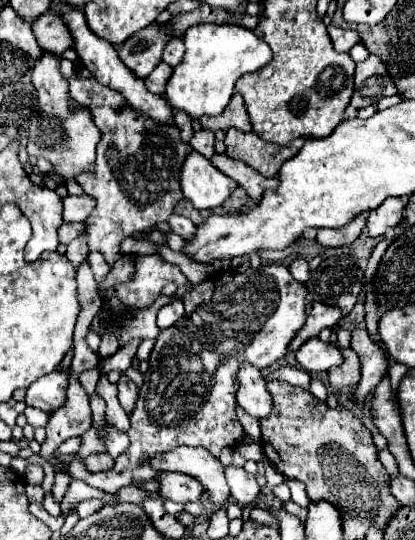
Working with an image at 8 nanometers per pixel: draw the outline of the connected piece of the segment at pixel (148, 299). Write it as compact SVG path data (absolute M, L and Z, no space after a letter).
M135 256L135 272L131 280L117 286L117 298L125 308L145 310L153 306L167 282L185 284L181 270L165 262L161 256Z

